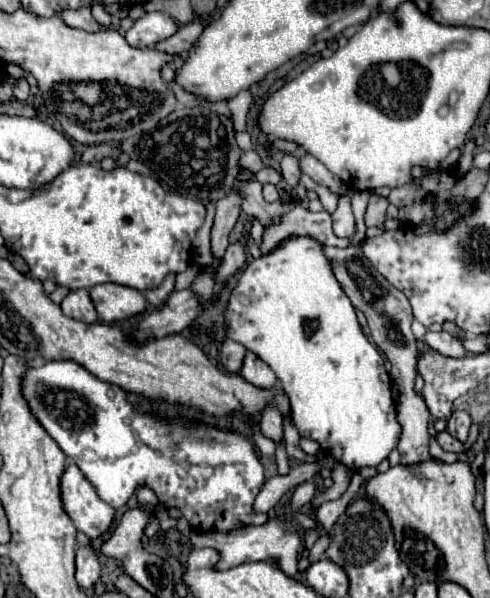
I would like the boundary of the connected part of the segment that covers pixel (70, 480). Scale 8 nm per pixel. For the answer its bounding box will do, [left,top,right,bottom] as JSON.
[61,461,115,539]

